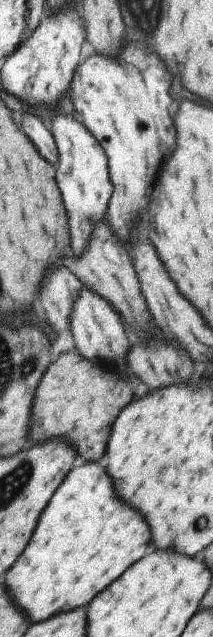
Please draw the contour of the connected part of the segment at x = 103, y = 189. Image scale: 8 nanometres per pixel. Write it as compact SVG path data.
M53 110L52 116L52 130L60 148L57 180L71 218L73 254L85 257L98 227L107 218L111 218L114 193L112 163L108 150L87 125L83 126L81 122L77 122L77 118L64 116L60 111Z

